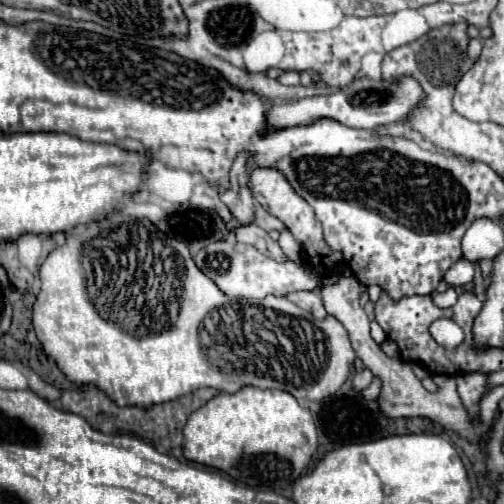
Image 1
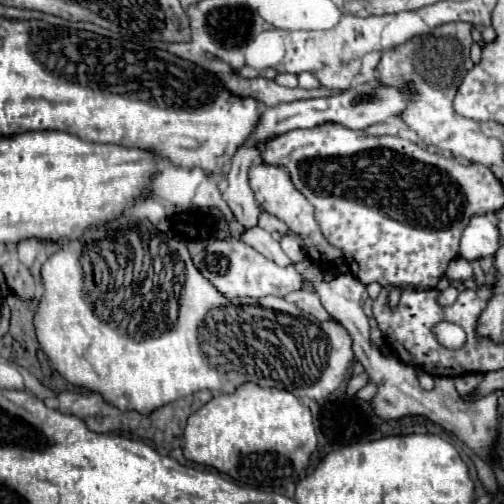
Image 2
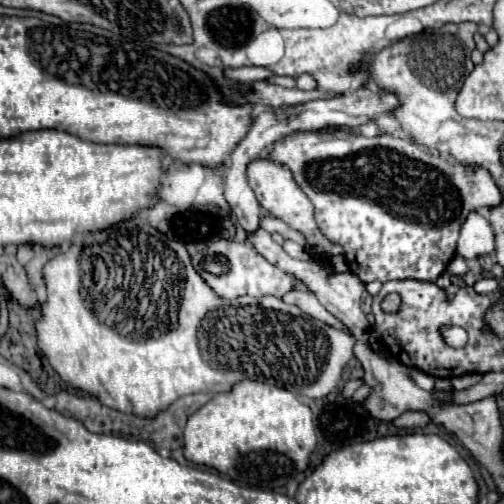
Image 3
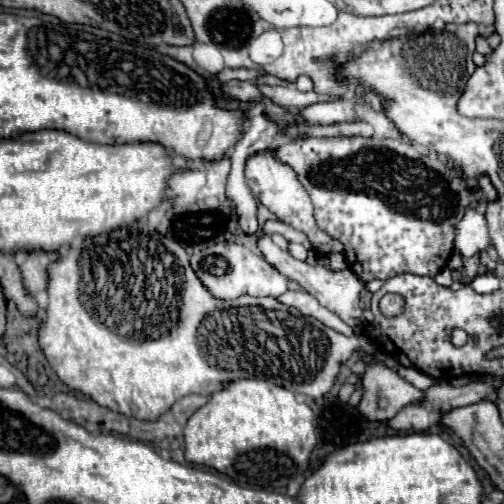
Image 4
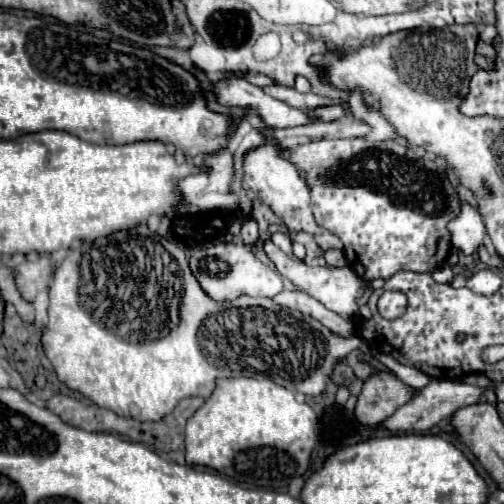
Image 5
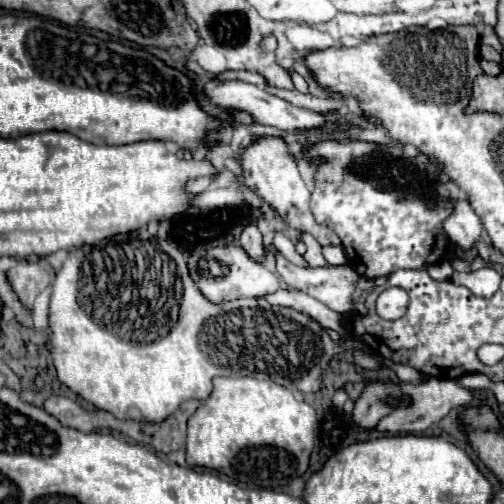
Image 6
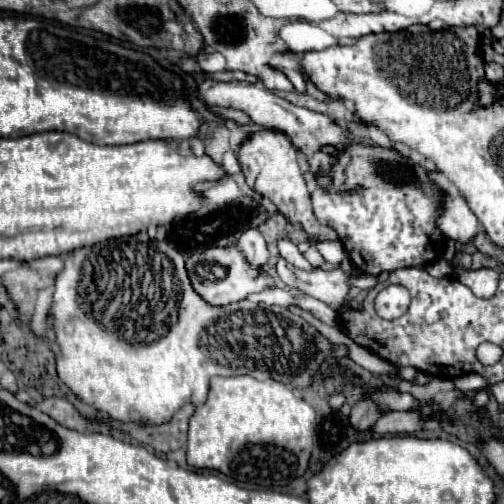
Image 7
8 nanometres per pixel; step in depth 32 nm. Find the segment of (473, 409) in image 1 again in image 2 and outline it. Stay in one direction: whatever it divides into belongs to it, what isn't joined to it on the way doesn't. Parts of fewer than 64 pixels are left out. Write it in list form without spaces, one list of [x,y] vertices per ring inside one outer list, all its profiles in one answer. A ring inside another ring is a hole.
[[[464,374],[464,376],[456,376],[454,378],[454,384],[456,384],[456,390],[464,396],[468,396],[482,380],[482,374]]]

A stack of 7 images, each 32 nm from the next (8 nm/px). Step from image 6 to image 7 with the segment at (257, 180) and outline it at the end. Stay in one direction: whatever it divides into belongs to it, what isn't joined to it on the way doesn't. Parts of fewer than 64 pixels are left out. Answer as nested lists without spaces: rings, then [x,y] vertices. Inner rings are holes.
[[[260,130],[248,134],[248,140],[240,144],[238,148],[238,164],[246,176],[246,182],[250,188],[254,188],[258,194],[270,198],[280,212],[288,218],[290,224],[302,226],[306,232],[310,232],[316,240],[338,240],[336,232],[328,228],[326,224],[320,224],[312,212],[310,192],[304,182],[302,170],[298,166],[298,154],[288,136],[280,130]]]

